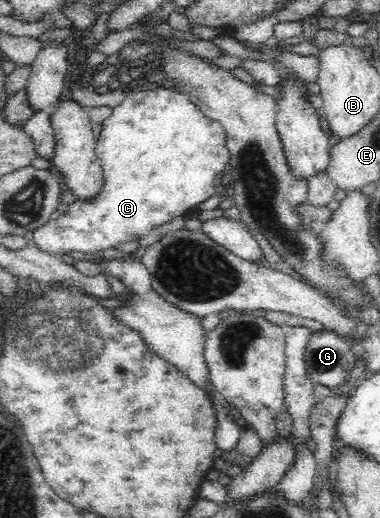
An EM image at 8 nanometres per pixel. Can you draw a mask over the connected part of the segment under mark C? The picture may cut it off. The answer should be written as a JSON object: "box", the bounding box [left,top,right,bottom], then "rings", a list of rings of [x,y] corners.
{"box":[30,89,230,257],"rings":[[[155,89],[155,91],[145,91],[145,93],[143,91],[137,91],[131,97],[127,97],[121,105],[114,107],[113,115],[110,115],[102,122],[102,130],[96,143],[96,154],[101,160],[104,175],[102,191],[98,193],[98,196],[94,197],[94,200],[76,200],[69,206],[67,213],[64,213],[62,217],[59,217],[56,221],[49,221],[43,227],[32,232],[30,234],[30,240],[39,249],[59,257],[67,255],[67,253],[73,253],[73,251],[77,251],[77,253],[95,254],[98,251],[103,251],[103,249],[111,249],[115,245],[123,245],[123,243],[135,241],[135,237],[141,239],[153,227],[162,226],[176,217],[186,217],[202,201],[216,195],[215,179],[220,177],[219,174],[225,169],[225,165],[230,160],[230,153],[226,146],[226,131],[222,128],[222,125],[218,121],[207,117],[202,111],[199,111],[198,106],[190,100],[189,94],[173,89]]]}

